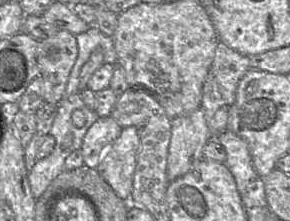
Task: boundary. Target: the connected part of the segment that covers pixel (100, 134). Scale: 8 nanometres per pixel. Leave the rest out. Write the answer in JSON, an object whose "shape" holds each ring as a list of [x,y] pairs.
{"shape":[[[111,116],[99,117],[83,138],[81,149],[84,164],[96,168],[121,131],[122,127]]]}

